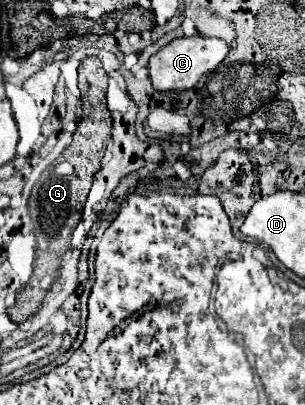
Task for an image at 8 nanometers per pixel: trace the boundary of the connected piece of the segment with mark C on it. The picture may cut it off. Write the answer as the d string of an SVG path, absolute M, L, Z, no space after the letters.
M180 37L162 47L156 55L150 57L150 79L156 91L182 91L182 89L192 89L200 77L208 71L214 71L224 57L228 55L228 45L222 39L214 37Z

